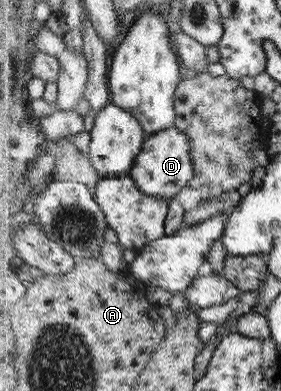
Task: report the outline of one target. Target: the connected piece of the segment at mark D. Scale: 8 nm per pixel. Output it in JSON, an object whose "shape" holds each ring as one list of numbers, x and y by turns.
{"shape":[[176,125,160,131,154,135,150,135,145,142,144,153,136,161,136,167,133,169,131,177,138,182,143,192,153,196,163,196,170,200,183,191,185,185,190,185,191,181,196,177,196,161,192,153,192,138,185,132,179,129]]}

